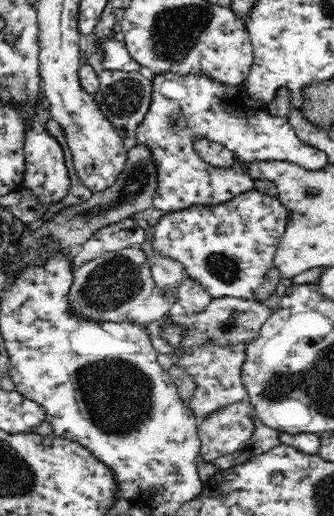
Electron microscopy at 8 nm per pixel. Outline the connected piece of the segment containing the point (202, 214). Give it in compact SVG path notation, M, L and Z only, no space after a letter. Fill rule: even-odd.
M251 189L217 208L167 213L152 228L153 247L156 252L178 258L185 265L186 274L198 278L214 297L253 299L267 271L274 266L277 246L295 215L276 196Z

